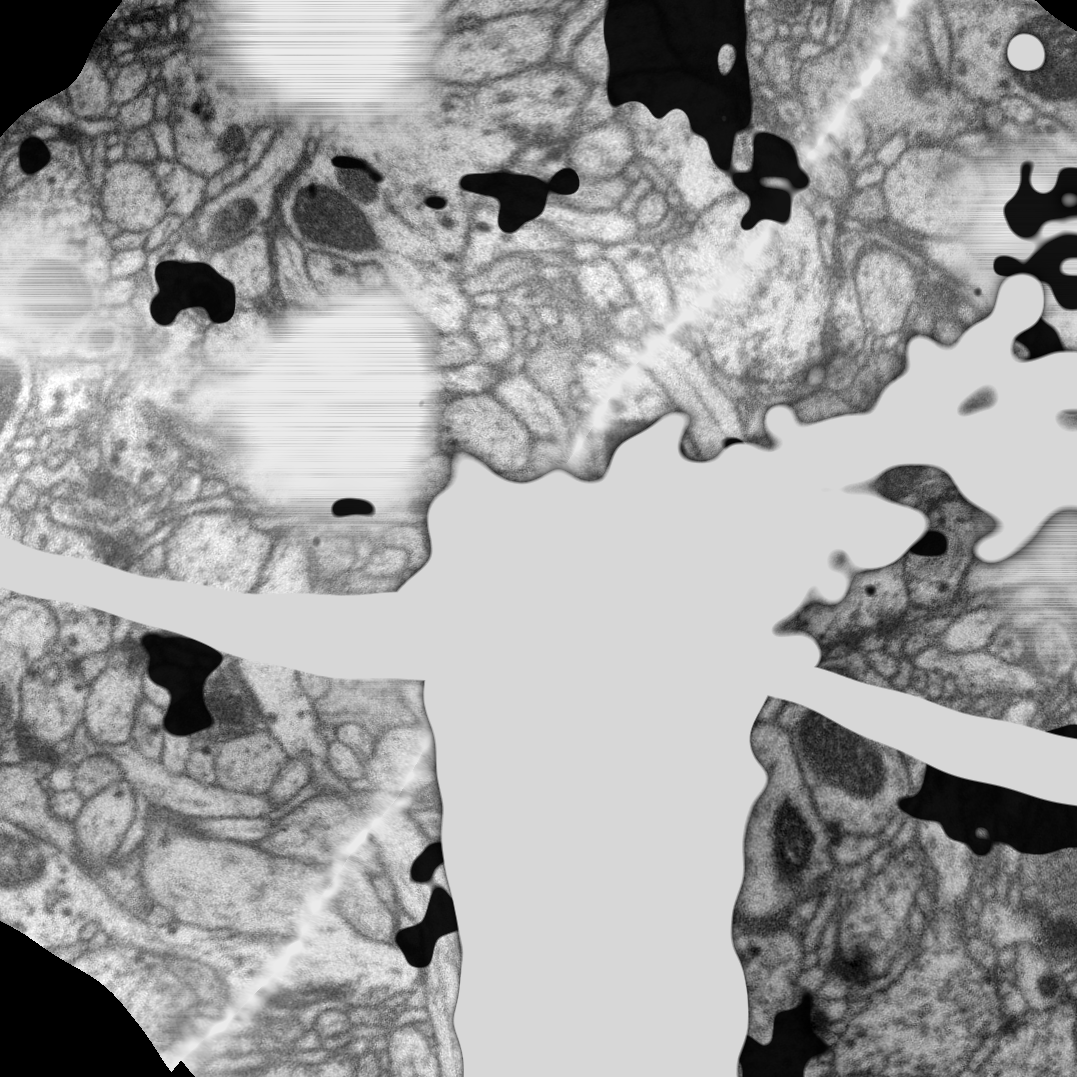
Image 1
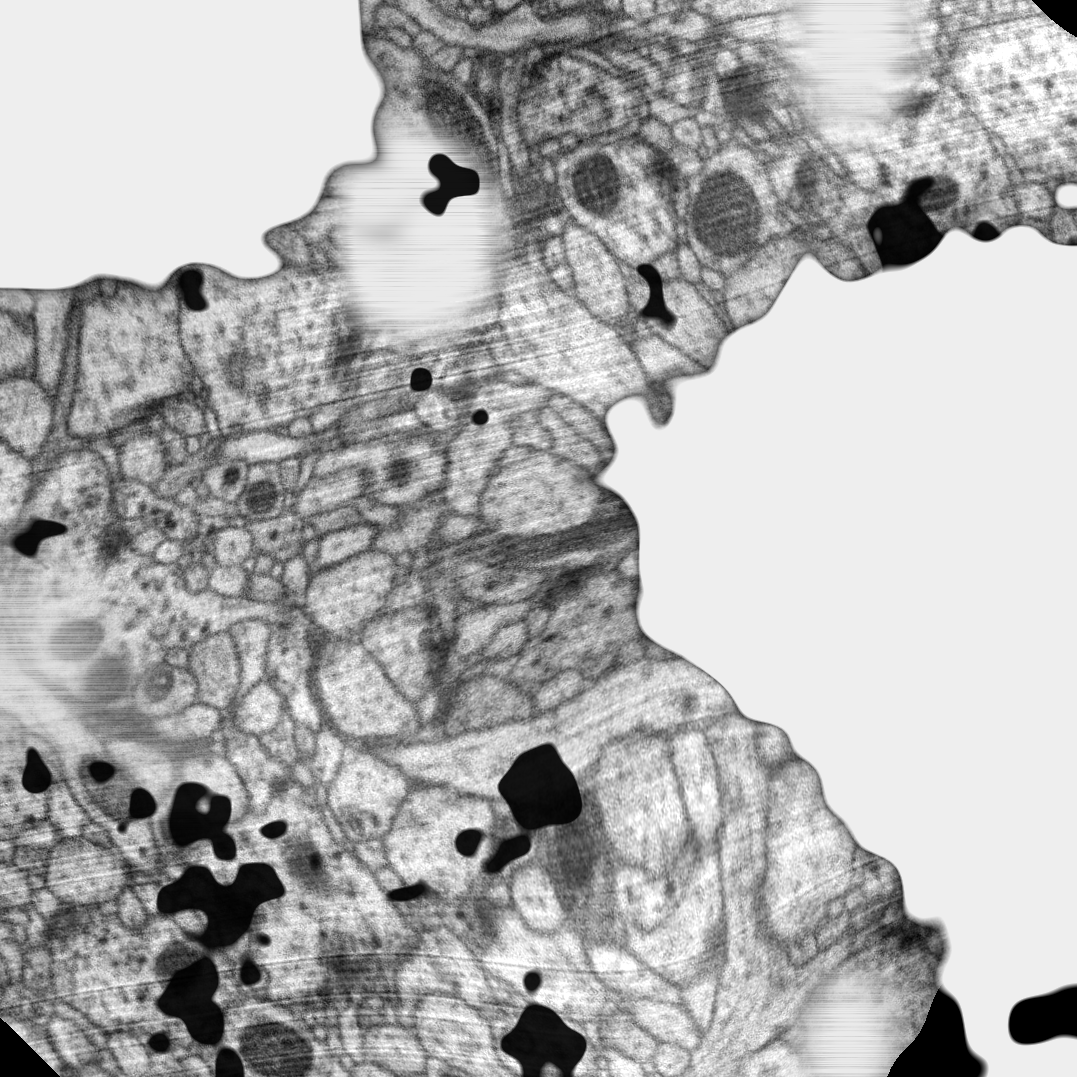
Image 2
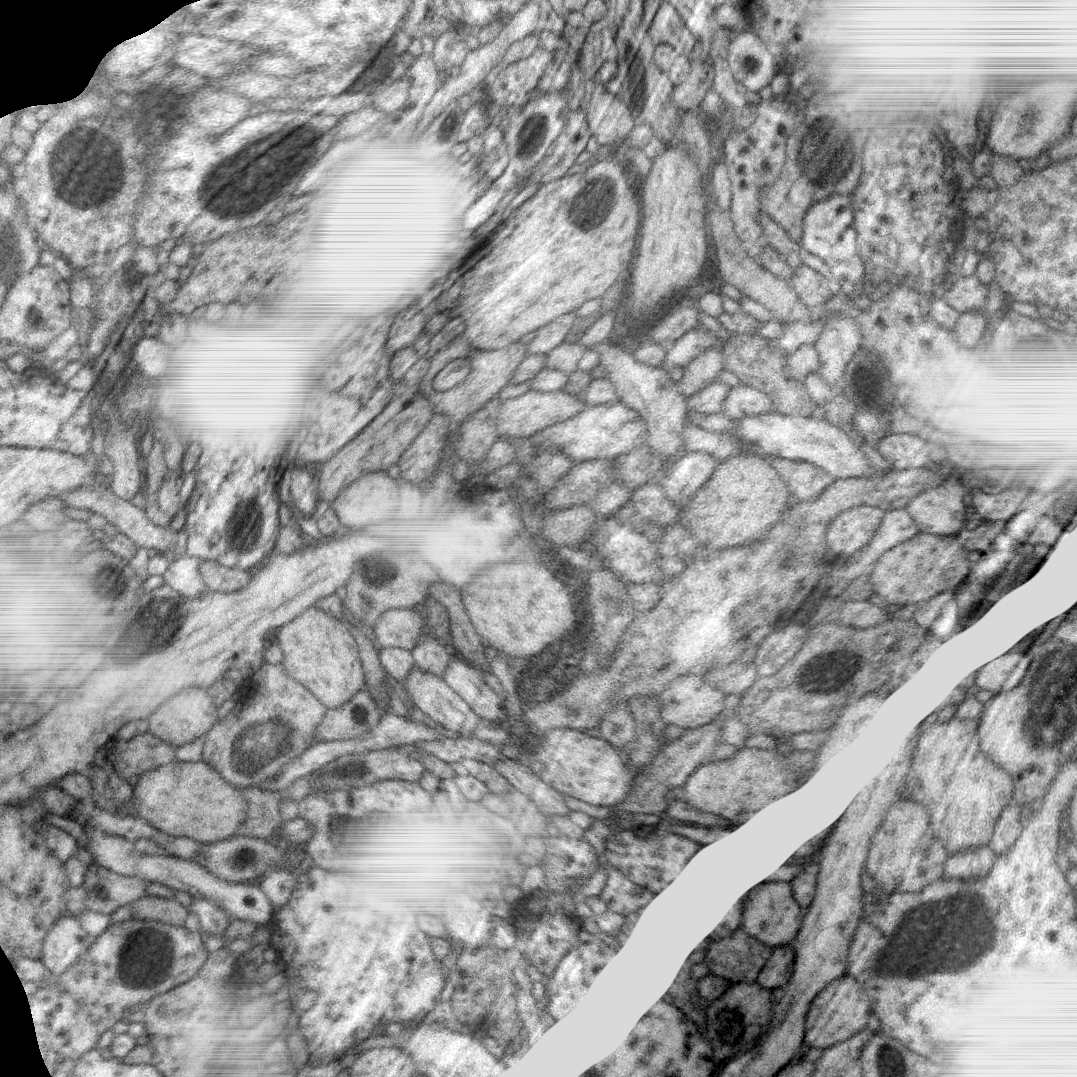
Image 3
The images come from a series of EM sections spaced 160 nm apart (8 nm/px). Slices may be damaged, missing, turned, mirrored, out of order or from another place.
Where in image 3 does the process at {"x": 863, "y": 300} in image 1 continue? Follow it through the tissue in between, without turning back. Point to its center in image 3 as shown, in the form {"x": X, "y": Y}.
{"x": 191, "y": 713}

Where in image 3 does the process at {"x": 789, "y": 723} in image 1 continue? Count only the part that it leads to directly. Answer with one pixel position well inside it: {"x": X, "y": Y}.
{"x": 404, "y": 331}

